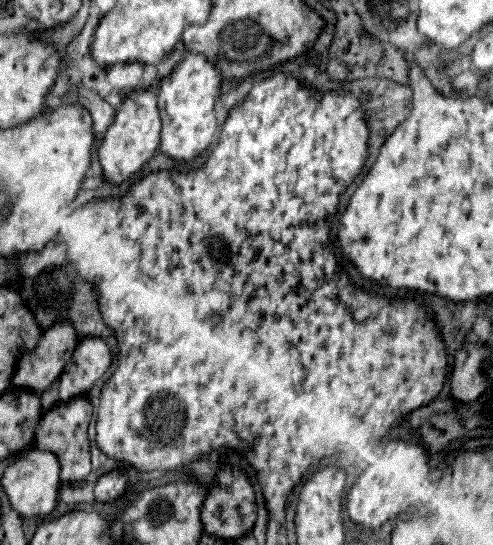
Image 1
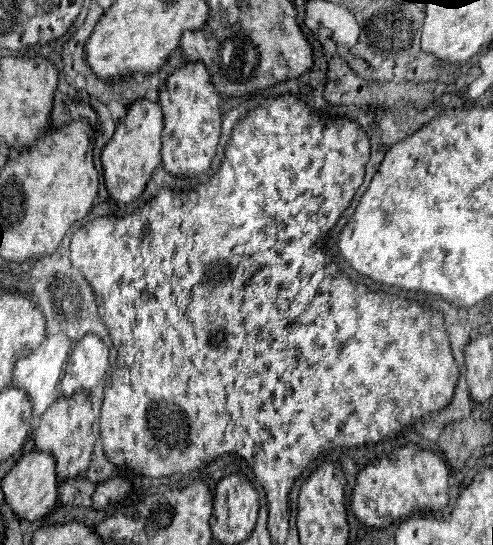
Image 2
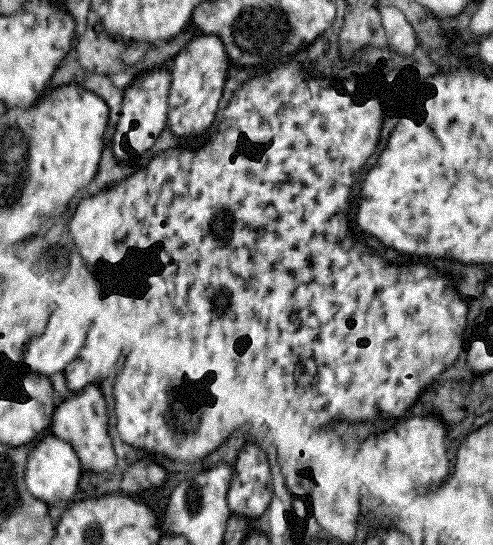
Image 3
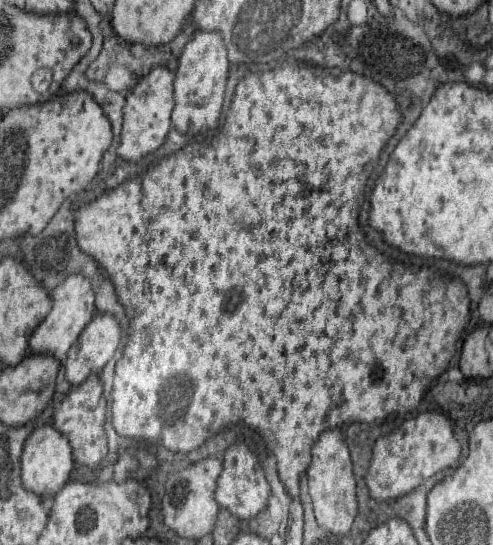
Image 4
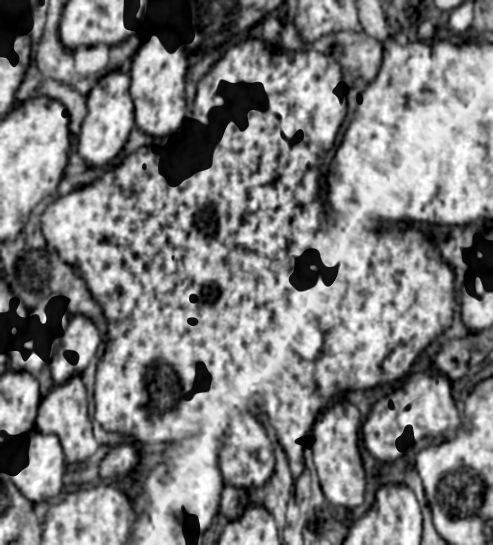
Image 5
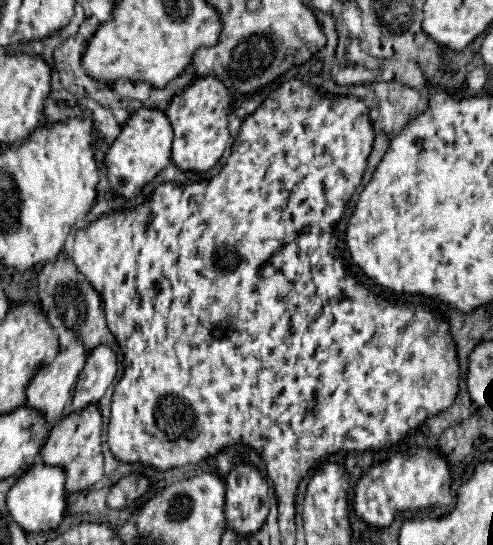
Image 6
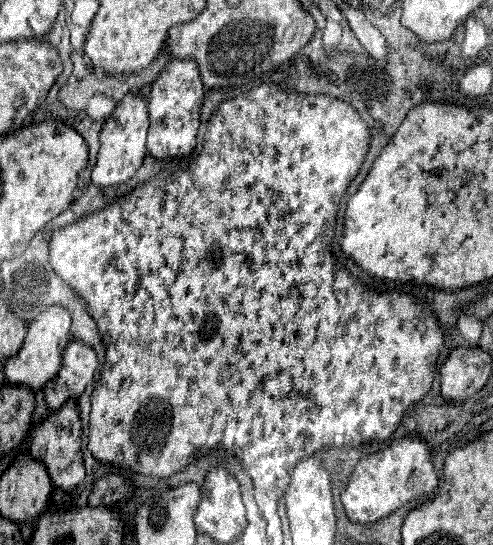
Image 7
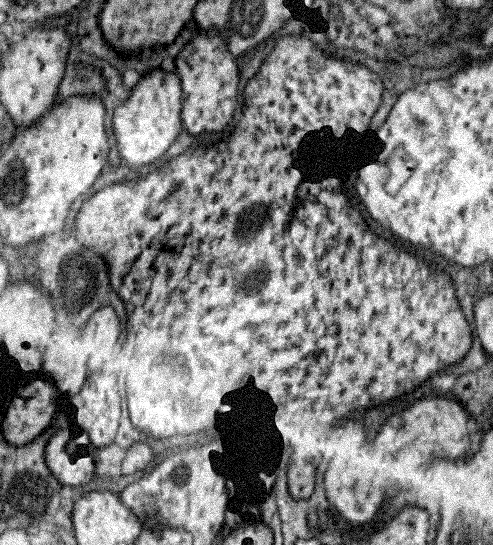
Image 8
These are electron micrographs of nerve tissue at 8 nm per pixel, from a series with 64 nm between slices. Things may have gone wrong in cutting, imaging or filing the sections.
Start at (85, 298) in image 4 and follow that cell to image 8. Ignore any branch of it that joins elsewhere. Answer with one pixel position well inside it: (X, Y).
(69, 360)

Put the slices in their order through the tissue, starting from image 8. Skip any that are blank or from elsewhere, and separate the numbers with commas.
8, 2, 6, 1, 5, 3, 7, 4

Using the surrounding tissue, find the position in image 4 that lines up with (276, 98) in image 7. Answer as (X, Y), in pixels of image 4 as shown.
(300, 72)

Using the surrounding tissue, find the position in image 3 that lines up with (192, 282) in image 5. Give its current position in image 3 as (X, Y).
(205, 289)

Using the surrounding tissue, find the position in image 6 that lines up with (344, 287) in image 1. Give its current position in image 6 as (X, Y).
(357, 294)

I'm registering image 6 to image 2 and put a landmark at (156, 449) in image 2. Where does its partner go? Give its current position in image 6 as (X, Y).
(168, 440)

